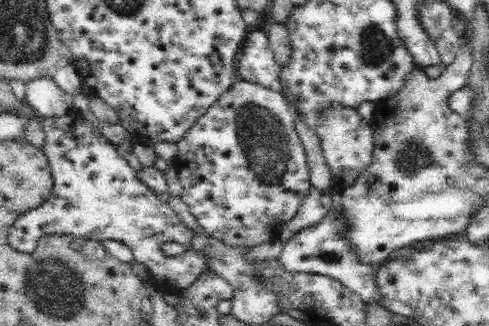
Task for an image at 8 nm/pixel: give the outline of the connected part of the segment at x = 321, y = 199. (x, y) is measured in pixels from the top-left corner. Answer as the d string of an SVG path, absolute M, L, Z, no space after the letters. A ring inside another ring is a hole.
M311 187L310 193L303 199L297 214L284 224L280 231L280 239L284 247L301 229L312 227L332 210L332 194L323 193Z

